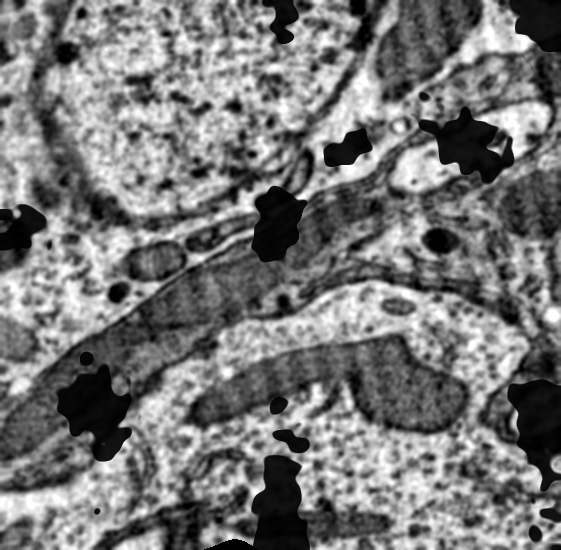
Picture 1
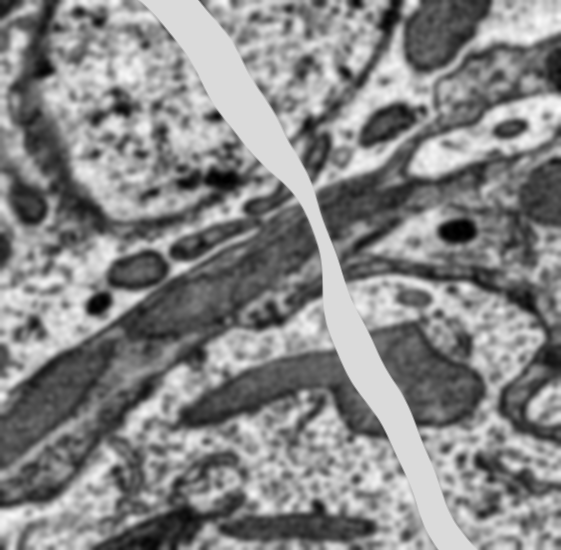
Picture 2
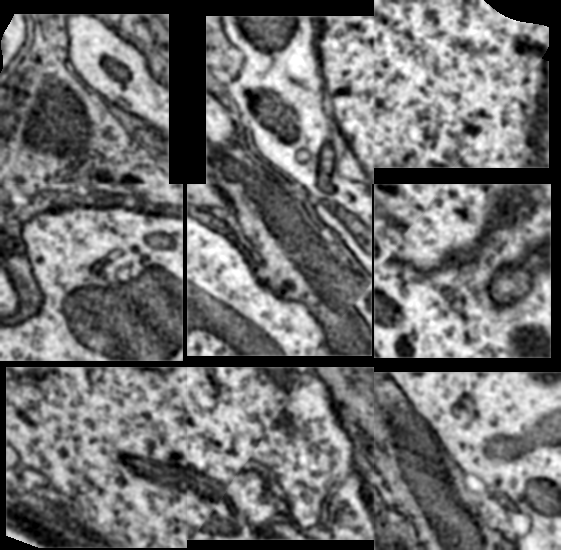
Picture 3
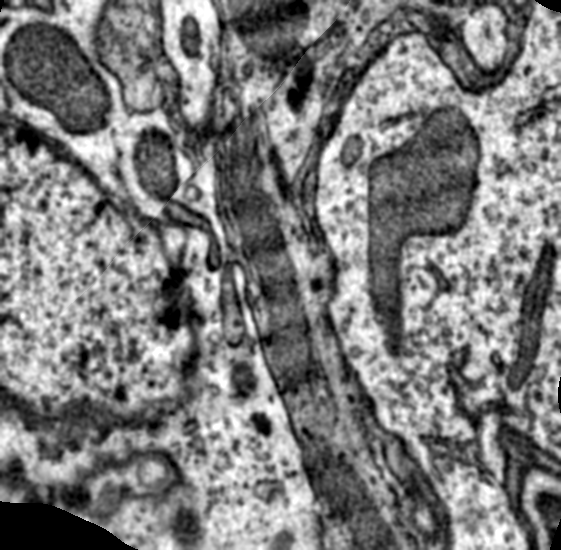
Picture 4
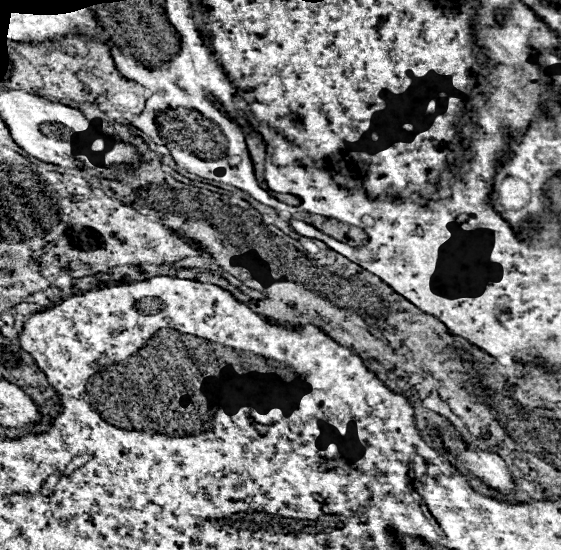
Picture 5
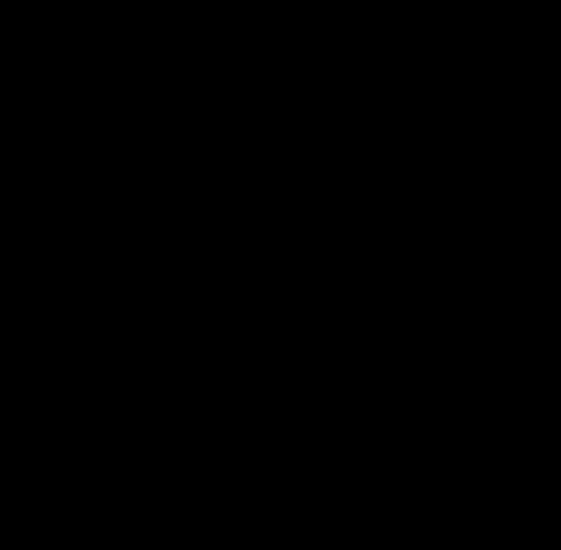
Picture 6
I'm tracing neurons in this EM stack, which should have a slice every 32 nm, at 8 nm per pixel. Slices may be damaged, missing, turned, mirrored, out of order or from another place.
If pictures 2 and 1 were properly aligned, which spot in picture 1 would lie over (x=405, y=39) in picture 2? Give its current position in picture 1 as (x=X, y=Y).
(x=378, y=55)

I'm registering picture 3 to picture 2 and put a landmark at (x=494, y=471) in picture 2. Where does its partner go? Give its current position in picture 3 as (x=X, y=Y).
(x=36, y=380)

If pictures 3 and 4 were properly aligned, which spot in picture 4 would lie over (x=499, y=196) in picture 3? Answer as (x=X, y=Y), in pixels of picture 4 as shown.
(x=83, y=415)

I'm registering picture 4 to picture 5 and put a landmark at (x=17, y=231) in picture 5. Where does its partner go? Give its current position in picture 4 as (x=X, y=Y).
(x=295, y=19)

